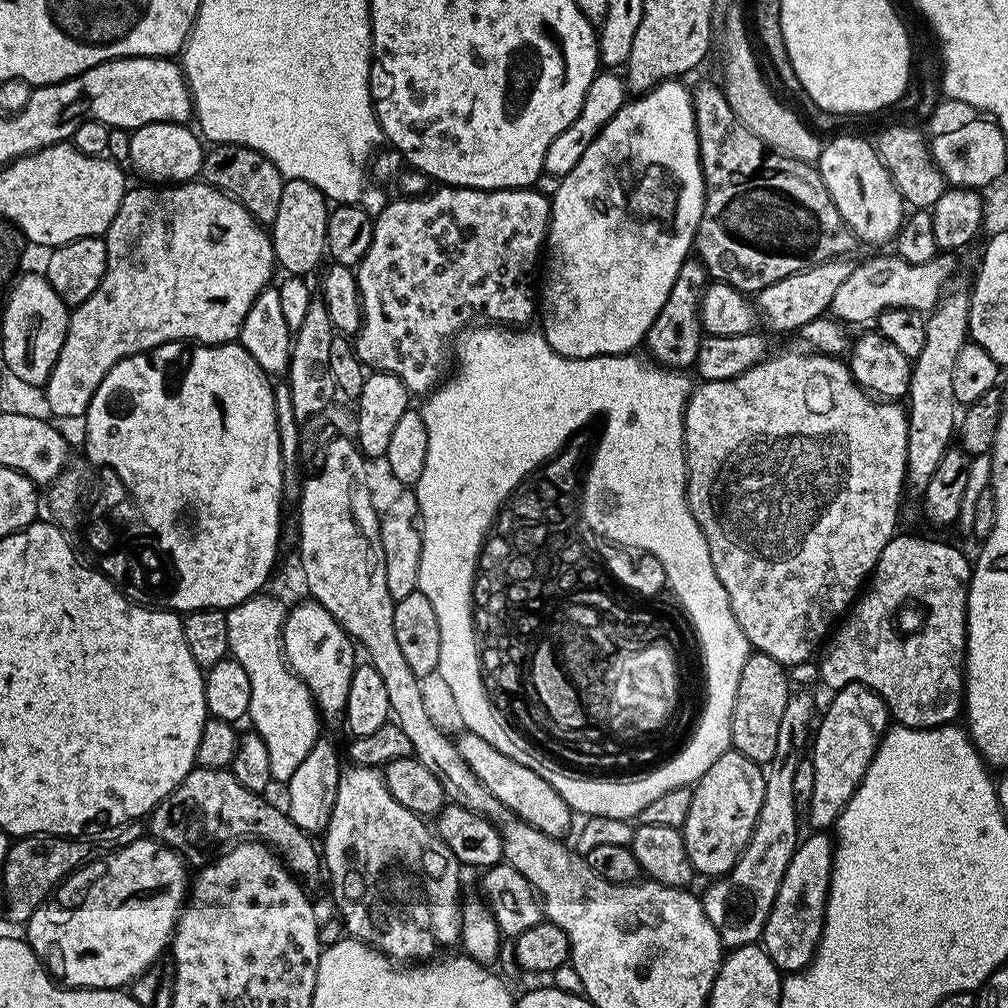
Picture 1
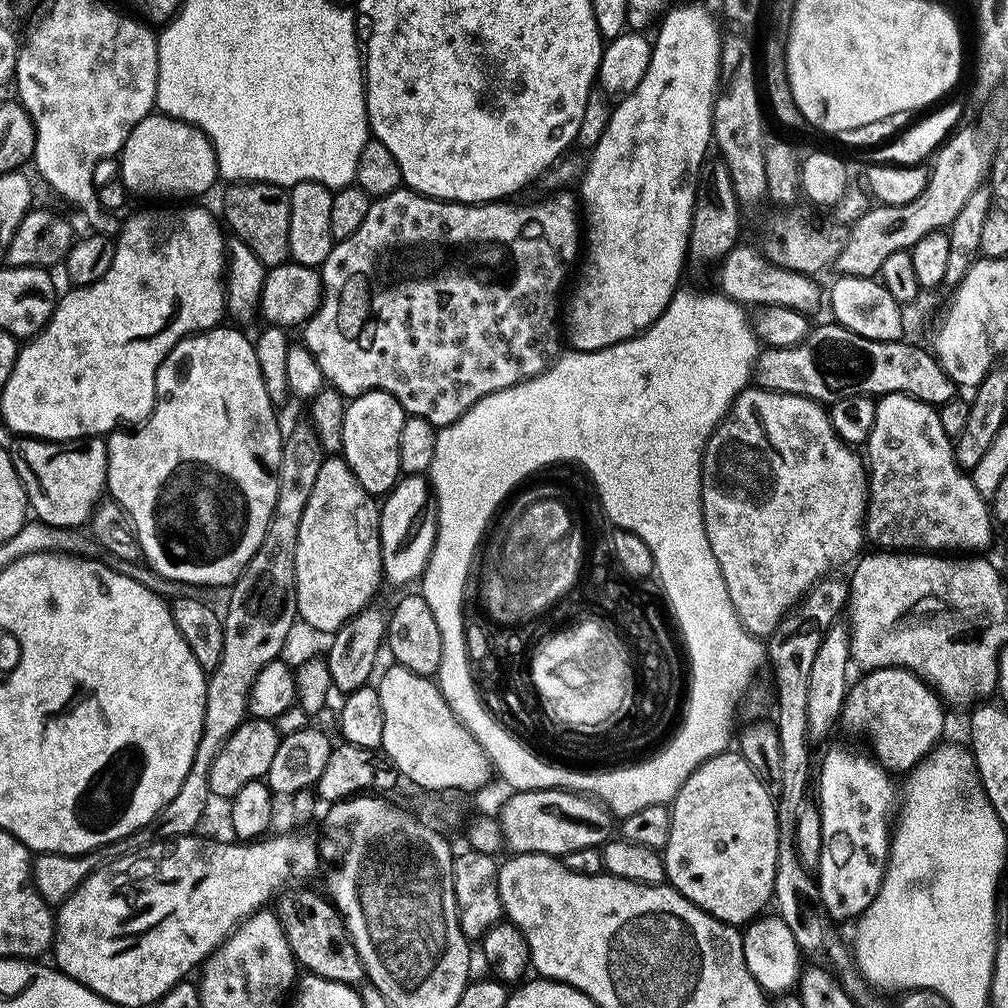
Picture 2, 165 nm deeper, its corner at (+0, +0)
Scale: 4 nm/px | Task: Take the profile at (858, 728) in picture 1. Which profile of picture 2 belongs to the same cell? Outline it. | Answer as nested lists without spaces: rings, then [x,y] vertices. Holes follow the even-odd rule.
[[[873,668],[863,675],[849,687],[839,723],[861,732],[868,739],[871,755],[889,773],[907,774],[941,743],[945,705],[925,680],[905,668]]]

